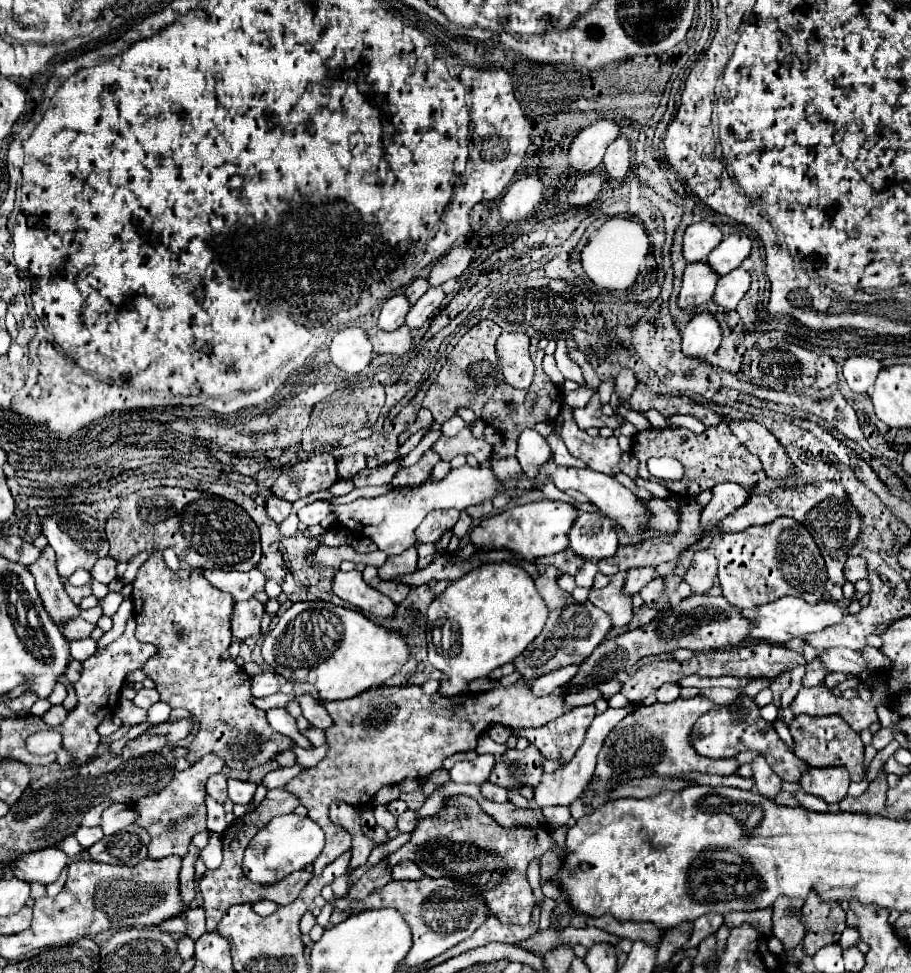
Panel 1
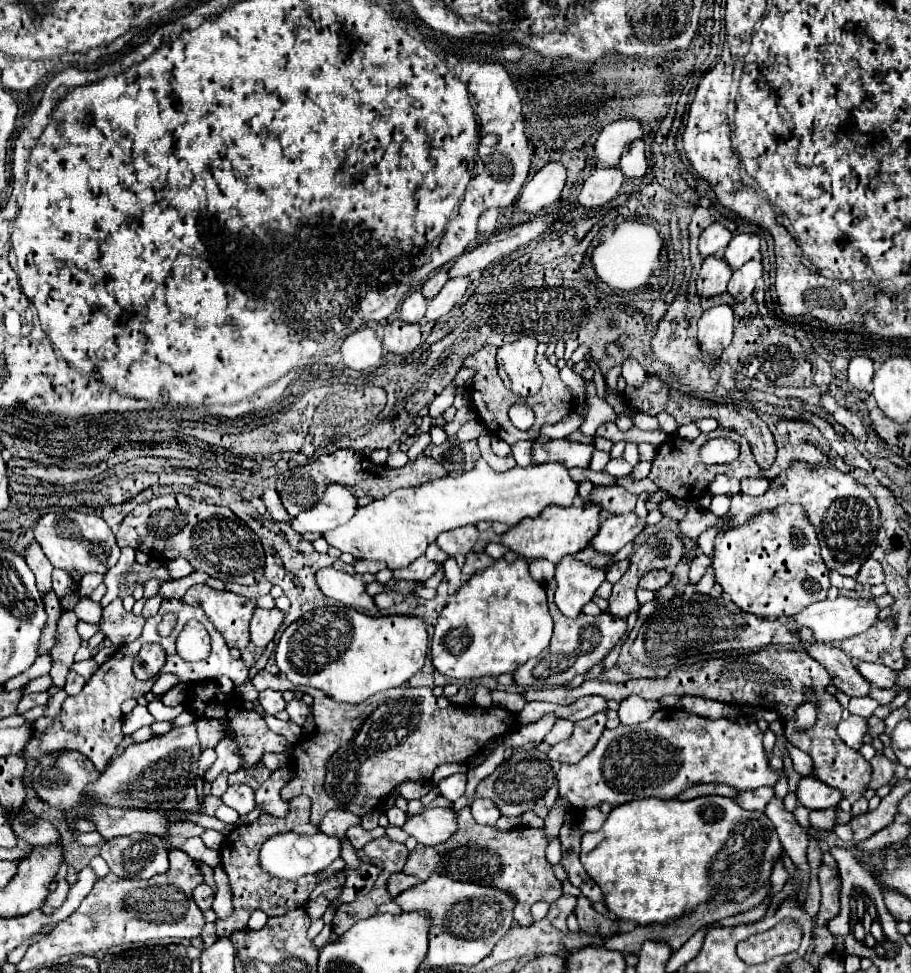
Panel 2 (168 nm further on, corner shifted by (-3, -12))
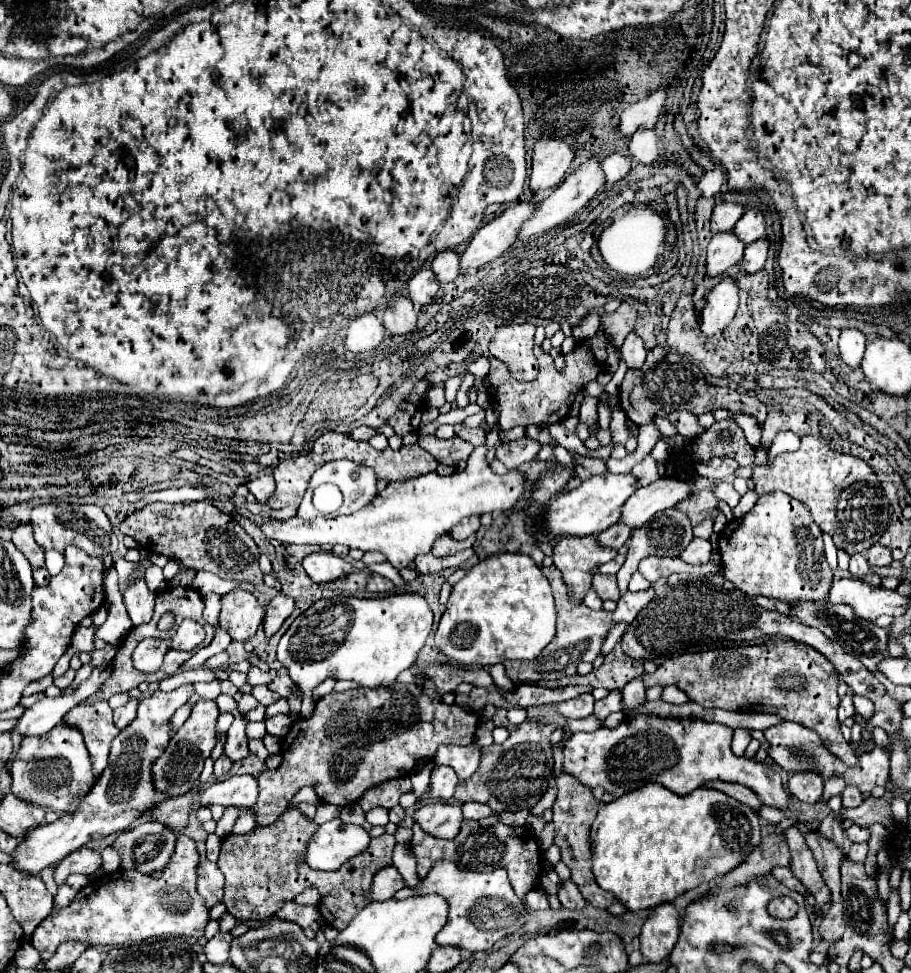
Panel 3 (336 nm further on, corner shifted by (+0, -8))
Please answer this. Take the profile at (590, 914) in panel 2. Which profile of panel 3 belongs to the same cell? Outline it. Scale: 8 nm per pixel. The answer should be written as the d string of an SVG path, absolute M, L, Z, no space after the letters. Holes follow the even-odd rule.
M569 879L569 881L561 881L561 891L559 891L559 901L565 909L571 909L571 911L577 911L577 909L583 909L587 907L587 901L583 899L579 887Z

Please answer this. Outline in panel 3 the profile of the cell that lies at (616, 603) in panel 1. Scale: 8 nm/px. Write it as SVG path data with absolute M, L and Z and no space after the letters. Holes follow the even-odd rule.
M667 509L659 515L655 515L655 519L651 519L649 523L645 523L641 529L633 531L631 543L629 543L629 551L627 551L627 559L623 563L623 567L617 571L617 585L621 595L627 593L627 583L629 577L637 571L637 565L641 559L651 557L651 555L661 555L661 557L679 557L681 551L687 547L687 543L691 543L693 535L691 535L691 523L687 519L685 513L681 513L679 509Z

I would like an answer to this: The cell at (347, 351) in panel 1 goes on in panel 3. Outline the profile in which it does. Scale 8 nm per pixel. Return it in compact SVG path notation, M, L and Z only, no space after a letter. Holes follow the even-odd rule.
M365 313L349 325L345 347L351 353L367 353L379 347L379 343L383 341L383 335L385 335L385 327L377 319L377 315Z

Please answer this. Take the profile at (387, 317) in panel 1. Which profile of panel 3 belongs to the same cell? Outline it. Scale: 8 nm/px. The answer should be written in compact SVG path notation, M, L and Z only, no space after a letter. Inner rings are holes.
M421 269L417 275L411 277L411 283L407 285L407 297L417 307L423 307L423 305L431 303L437 289L439 289L439 283L437 283L435 275L431 273L431 269Z

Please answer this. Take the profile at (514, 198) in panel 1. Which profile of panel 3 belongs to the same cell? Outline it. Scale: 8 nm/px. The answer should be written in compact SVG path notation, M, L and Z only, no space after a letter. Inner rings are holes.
M541 139L533 147L531 165L531 191L543 191L557 187L573 161L573 149L555 145L555 139Z

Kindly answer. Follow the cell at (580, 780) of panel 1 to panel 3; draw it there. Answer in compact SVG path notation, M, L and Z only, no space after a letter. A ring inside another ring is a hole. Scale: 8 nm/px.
M635 677L633 681L629 681L623 689L621 689L621 697L623 697L623 713L627 715L627 711L631 711L631 707L639 707L639 703L647 701L645 697L645 687L641 677Z

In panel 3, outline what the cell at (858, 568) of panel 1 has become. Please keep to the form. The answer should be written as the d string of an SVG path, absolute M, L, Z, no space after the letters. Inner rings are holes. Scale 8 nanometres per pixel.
M879 543L877 545L873 545L867 553L865 553L865 559L867 559L867 563L871 565L871 567L875 567L875 569L881 569L881 567L889 567L891 565L891 553L889 553L889 549L885 549L885 547L881 547Z

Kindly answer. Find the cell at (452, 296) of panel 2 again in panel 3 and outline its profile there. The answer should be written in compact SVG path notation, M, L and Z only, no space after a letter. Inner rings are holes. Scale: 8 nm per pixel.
M517 203L509 207L501 217L483 225L467 243L461 255L459 275L469 275L469 271L479 269L481 265L497 259L501 251L511 247L517 239L515 235L519 233L521 223L533 215L533 209L535 205L531 203Z

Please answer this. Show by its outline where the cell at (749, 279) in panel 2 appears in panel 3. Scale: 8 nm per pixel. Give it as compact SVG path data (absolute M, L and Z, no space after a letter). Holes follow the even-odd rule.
M759 239L755 243L749 243L745 247L743 261L739 263L741 271L747 273L747 275L753 275L753 273L761 271L763 265L765 265L765 259L767 259L767 251L769 251L769 241L767 239Z

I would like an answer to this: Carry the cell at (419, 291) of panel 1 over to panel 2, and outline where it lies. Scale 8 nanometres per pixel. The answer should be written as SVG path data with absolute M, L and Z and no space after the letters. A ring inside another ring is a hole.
M438 271L438 273L434 273L434 275L420 287L420 291L426 295L426 299L432 299L432 297L436 297L436 295L440 293L440 289L446 285L448 279L450 279L450 277L448 277L448 271Z

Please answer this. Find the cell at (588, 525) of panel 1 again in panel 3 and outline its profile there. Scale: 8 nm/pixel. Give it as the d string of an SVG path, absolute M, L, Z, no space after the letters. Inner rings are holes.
M661 477L649 487L639 487L627 503L621 507L619 523L629 529L639 529L651 521L657 513L675 507L679 501L689 497L689 485L683 479Z

